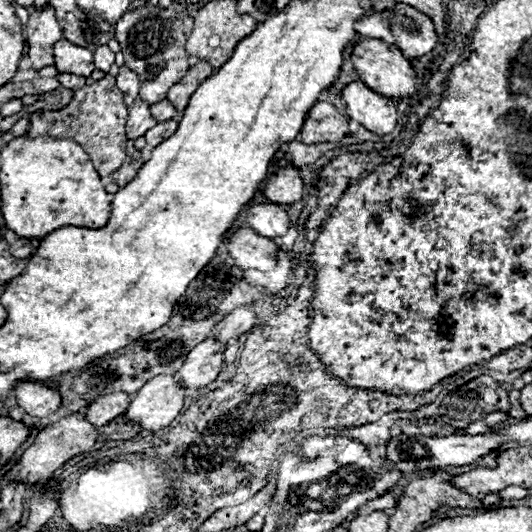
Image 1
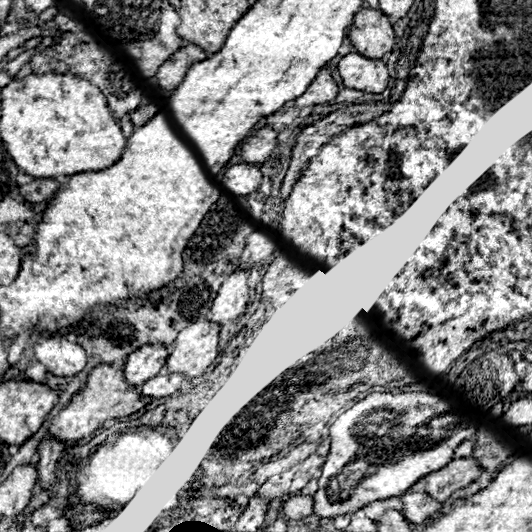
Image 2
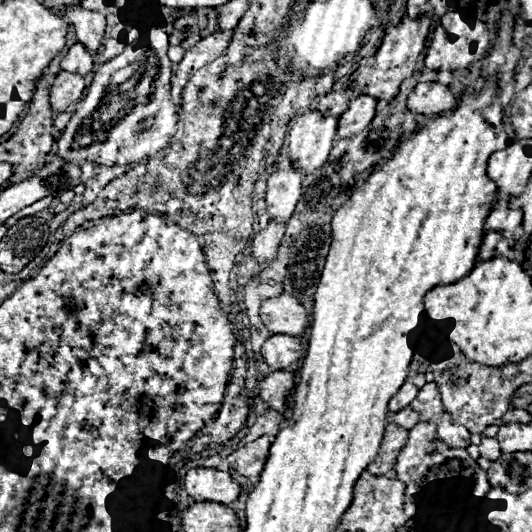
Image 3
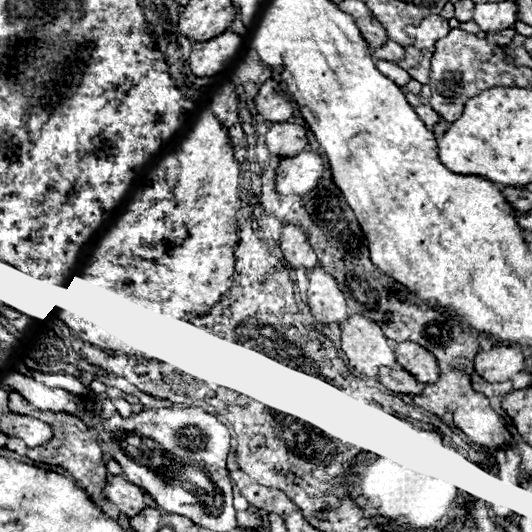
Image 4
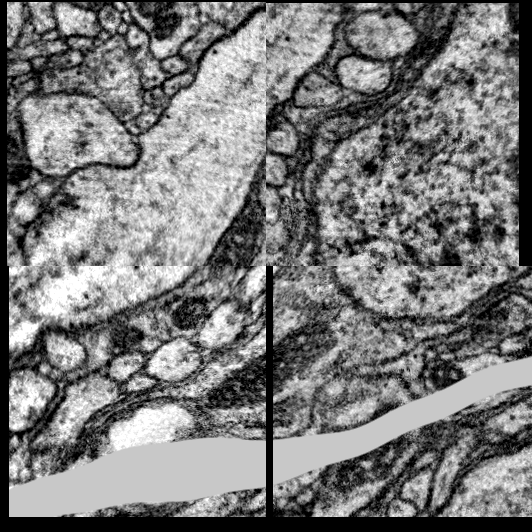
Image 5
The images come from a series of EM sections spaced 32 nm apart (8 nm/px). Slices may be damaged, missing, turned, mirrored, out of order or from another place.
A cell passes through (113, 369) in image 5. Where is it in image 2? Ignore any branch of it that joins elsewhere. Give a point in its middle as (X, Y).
(146, 363)

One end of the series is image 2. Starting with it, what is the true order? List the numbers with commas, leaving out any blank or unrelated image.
2, 4, 3, 1, 5

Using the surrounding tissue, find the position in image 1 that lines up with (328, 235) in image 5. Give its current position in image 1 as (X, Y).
(330, 284)

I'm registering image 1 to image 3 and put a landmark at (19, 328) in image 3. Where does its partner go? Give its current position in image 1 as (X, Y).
(496, 320)

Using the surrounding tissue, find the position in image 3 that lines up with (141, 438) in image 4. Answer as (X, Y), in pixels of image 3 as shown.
(95, 141)

